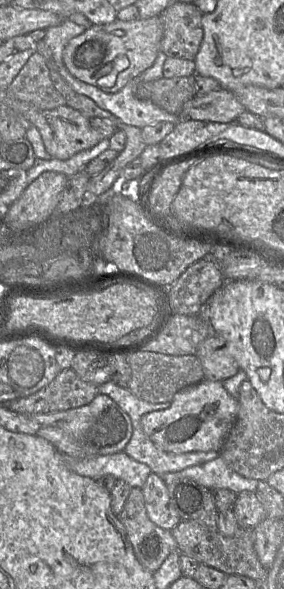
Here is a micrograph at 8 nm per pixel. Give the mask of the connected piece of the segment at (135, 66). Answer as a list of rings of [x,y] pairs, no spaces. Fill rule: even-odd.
[[[160,16],[132,21],[115,20],[109,24],[92,25],[84,33],[72,38],[63,50],[63,62],[68,71],[77,79],[96,86],[106,93],[116,93],[130,80],[151,67],[160,51],[163,24]]]

